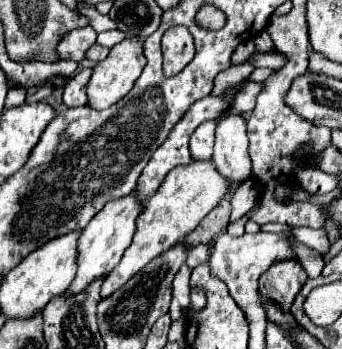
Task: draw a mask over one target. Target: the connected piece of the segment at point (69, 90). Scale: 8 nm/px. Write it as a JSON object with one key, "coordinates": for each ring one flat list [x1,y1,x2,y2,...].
{"coordinates":[[83,67,79,69,67,83,65,83,65,91,63,91,63,101,67,107,79,107,79,105,87,105,87,83,91,79,91,69]]}

